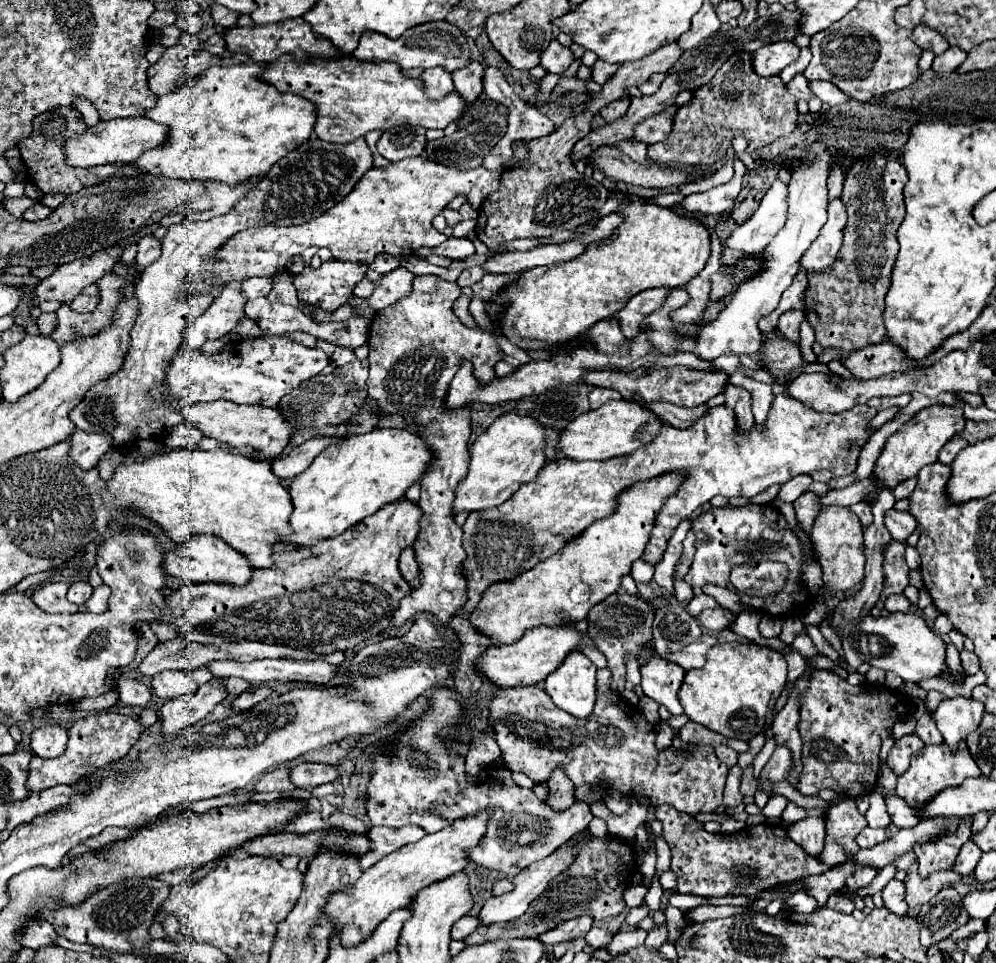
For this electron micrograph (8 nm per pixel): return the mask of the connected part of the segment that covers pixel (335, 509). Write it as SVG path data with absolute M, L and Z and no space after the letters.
M376 428L368 434L344 438L336 446L324 448L316 460L288 486L294 512L290 524L294 534L286 540L296 546L312 546L318 540L338 536L356 522L372 516L386 504L404 498L406 490L432 468L434 452L420 434L396 428Z

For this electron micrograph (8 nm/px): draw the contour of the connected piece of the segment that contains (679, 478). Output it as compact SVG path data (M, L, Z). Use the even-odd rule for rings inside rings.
M664 472L652 480L628 486L618 496L614 516L590 524L582 536L572 538L560 552L520 574L516 580L492 584L472 612L470 622L496 644L512 644L534 626L560 626L564 622L584 620L594 604L620 588L622 578L630 574L632 564L642 558L664 500L672 496L684 480L686 474Z

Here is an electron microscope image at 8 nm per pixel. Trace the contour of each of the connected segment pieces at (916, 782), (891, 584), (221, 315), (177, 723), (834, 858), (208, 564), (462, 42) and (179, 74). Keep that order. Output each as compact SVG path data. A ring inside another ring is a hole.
M966 742L958 744L956 754L952 754L952 750L946 744L940 746L926 746L920 754L912 756L912 764L910 768L898 776L898 786L896 786L896 794L914 810L924 808L924 804L928 804L928 800L932 800L932 796L936 796L938 792L952 788L952 786L960 786L966 778L976 778L980 776L980 768L978 764L972 760Z
M890 540L888 548L884 550L884 564L882 564L884 590L880 594L880 600L872 608L874 618L880 616L886 596L904 592L904 588L910 584L910 568L904 560L904 550L906 550L906 542L896 542L896 540Z
M228 284L228 288L224 288L214 298L214 302L206 308L206 312L186 326L184 346L198 350L204 346L204 342L230 334L236 322L244 316L244 304L246 298L242 296L240 288Z
M206 682L192 694L166 700L166 704L160 710L162 712L162 736L176 736L186 726L200 722L224 698L226 698L224 690L218 690L210 682Z
M844 800L826 810L826 842L824 852L818 856L828 866L842 864L852 852L858 850L856 836L868 826L866 818L858 812L854 800Z
M208 534L194 536L178 550L168 552L164 556L164 568L170 576L178 576L188 582L196 582L196 584L222 582L222 584L236 584L236 586L248 584L248 580L252 580L252 576L256 572L256 568L250 564L250 560L242 552L236 552L236 548L232 548L224 540L220 540L216 536L208 536Z
M426 22L416 28L408 28L400 38L392 40L388 36L380 36L378 32L364 32L360 36L360 44L356 46L356 52L352 52L358 60L366 62L396 62L400 68L434 68L444 66L446 70L454 72L456 68L462 68L468 64L468 42L460 28L442 22Z
M184 46L166 48L164 56L148 68L148 82L154 94L162 96L172 90L178 90L184 84L184 60L188 50Z

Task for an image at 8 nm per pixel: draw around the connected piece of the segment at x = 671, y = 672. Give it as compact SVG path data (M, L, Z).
M652 658L646 666L640 668L640 674L642 674L642 690L648 698L666 706L670 714L684 712L678 700L678 690L686 674L684 668L664 658Z

